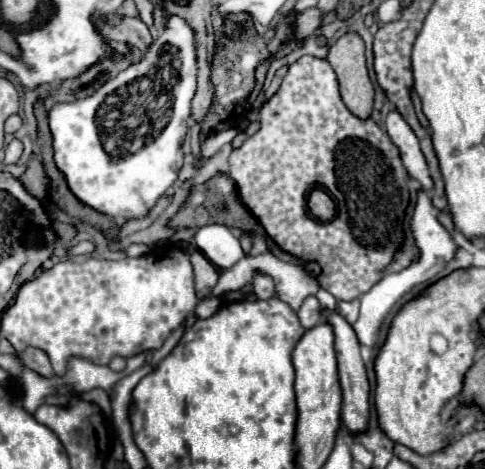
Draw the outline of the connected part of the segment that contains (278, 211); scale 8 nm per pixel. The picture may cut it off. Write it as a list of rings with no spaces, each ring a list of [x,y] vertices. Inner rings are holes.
[[[313,56],[299,58],[287,70],[277,94],[261,106],[259,122],[259,132],[247,136],[229,158],[229,176],[235,180],[243,204],[257,216],[265,232],[283,250],[305,260],[305,270],[337,300],[353,300],[365,294],[381,278],[383,268],[391,262],[395,250],[403,242],[401,226],[409,204],[409,190],[407,172],[401,164],[397,148],[391,144],[379,124],[375,124],[371,118],[359,120],[345,108],[333,68],[327,60]],[[317,186],[327,190],[337,204],[339,212],[331,222],[317,222],[309,218],[305,210],[305,194]]]

